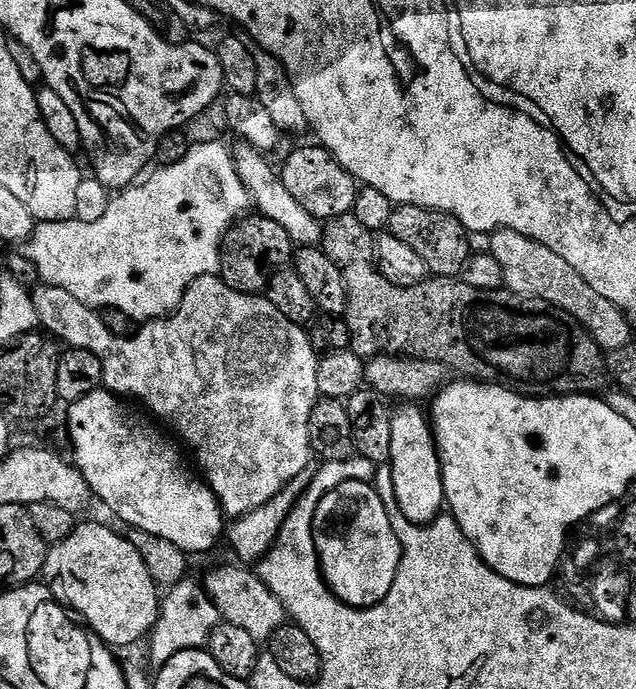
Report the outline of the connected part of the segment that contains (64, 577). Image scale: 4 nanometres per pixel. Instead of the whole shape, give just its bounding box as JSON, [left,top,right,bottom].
[42,523,162,650]

